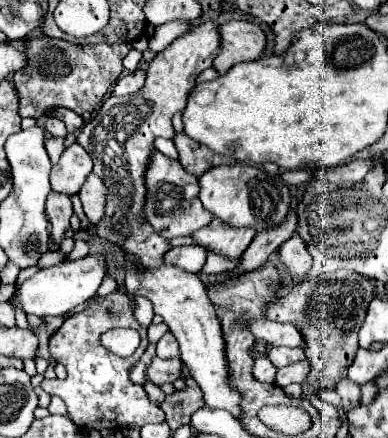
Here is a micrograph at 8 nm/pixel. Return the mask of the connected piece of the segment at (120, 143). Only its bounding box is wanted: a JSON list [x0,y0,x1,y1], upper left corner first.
[76,21,240,419]

